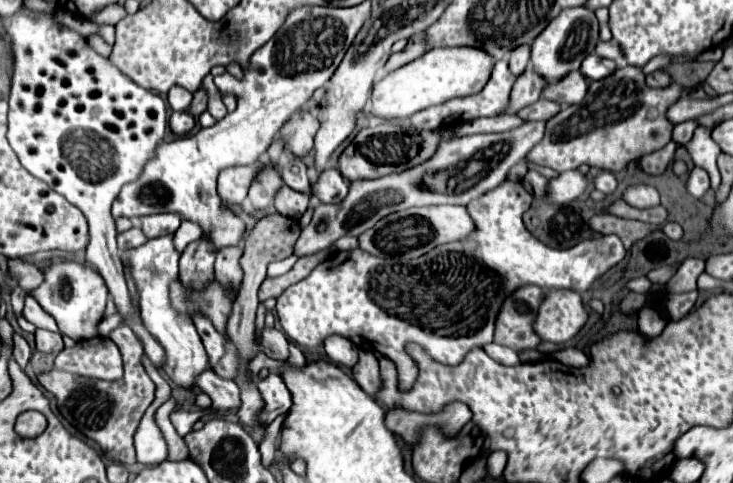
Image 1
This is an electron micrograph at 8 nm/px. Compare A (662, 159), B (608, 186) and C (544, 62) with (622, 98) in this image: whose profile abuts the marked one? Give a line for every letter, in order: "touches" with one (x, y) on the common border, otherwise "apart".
A: touches (655, 150)
B: touches (606, 170)
C: apart

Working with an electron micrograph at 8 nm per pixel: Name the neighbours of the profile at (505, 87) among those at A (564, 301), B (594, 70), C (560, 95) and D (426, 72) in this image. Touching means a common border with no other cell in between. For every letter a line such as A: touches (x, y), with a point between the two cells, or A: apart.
A: apart
B: apart
C: apart
D: touches (456, 97)

